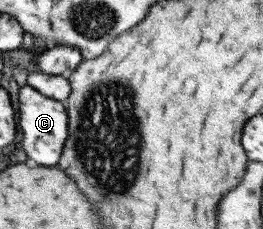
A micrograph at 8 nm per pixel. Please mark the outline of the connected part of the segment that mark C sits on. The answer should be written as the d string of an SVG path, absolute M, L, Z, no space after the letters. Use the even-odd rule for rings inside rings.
M25 84L18 90L18 127L22 129L20 141L25 155L36 165L56 165L60 159L62 143L66 139L67 113L62 102L50 99Z

